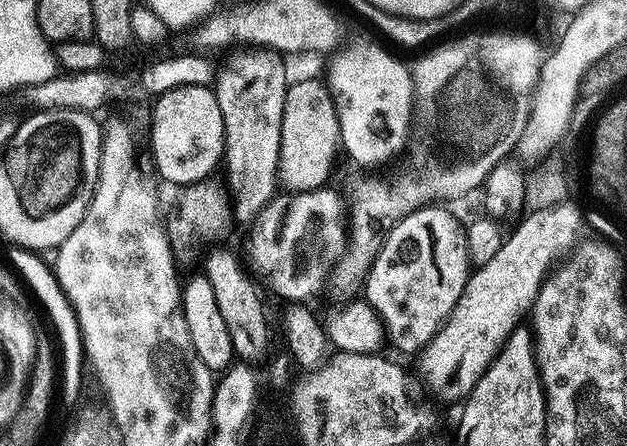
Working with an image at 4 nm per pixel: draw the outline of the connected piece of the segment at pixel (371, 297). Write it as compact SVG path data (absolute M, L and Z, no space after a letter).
M424 205L389 226L387 233L390 234L375 252L370 272L364 278L365 301L378 312L385 330L392 331L389 344L394 344L402 353L417 354L425 349L429 341L438 334L438 328L444 324L447 315L456 307L466 286L468 268L466 269L466 249L462 246L462 233L458 230L458 223L453 215L446 209L438 208L446 207Z

